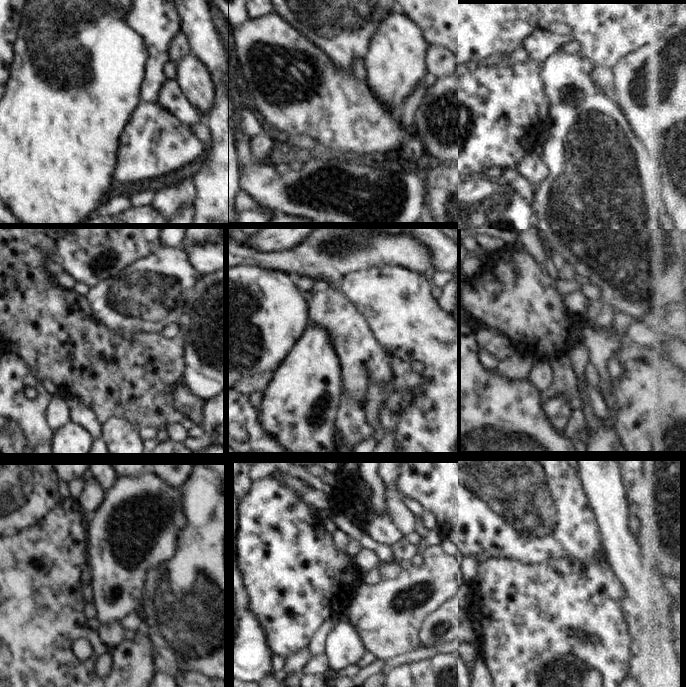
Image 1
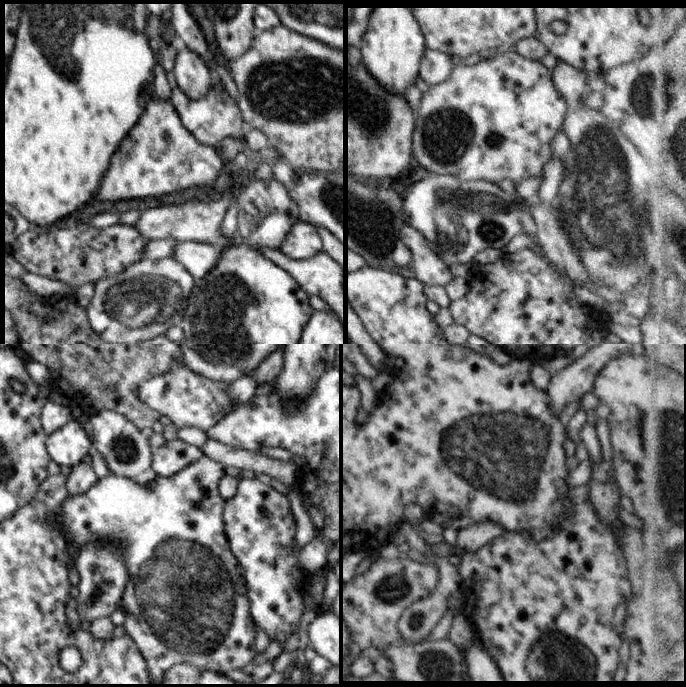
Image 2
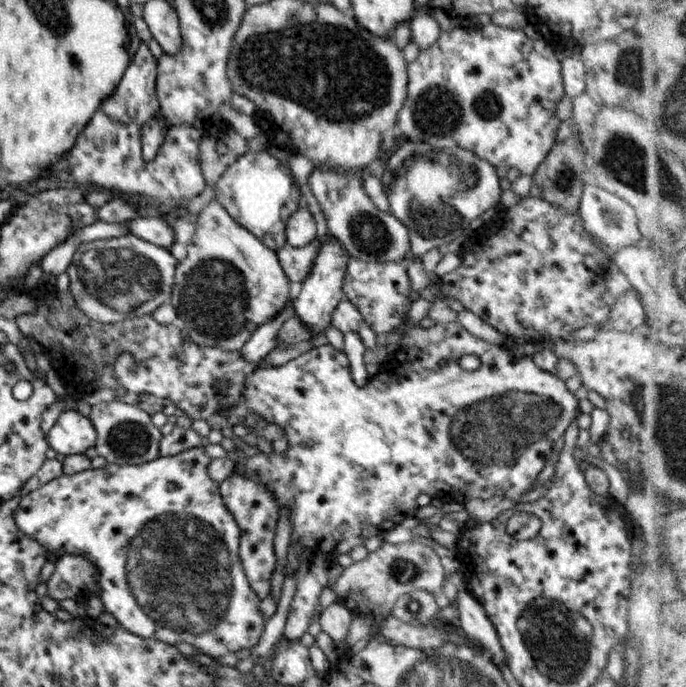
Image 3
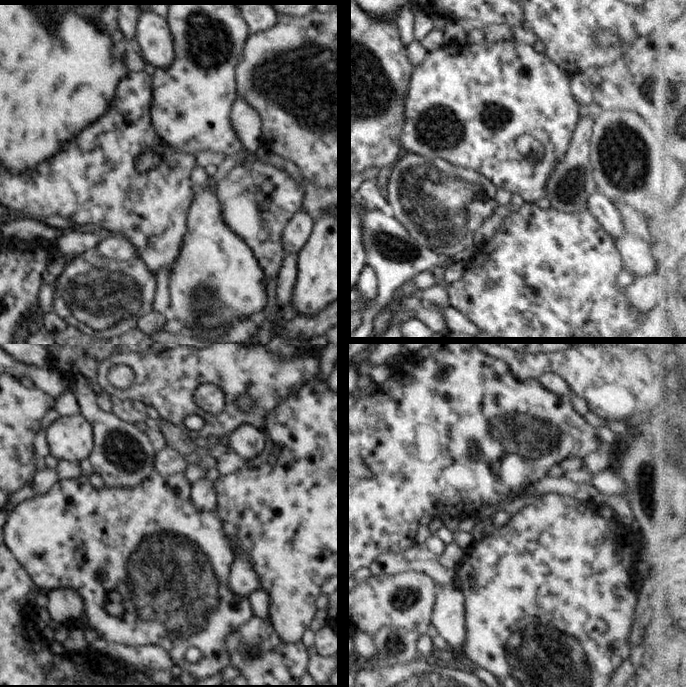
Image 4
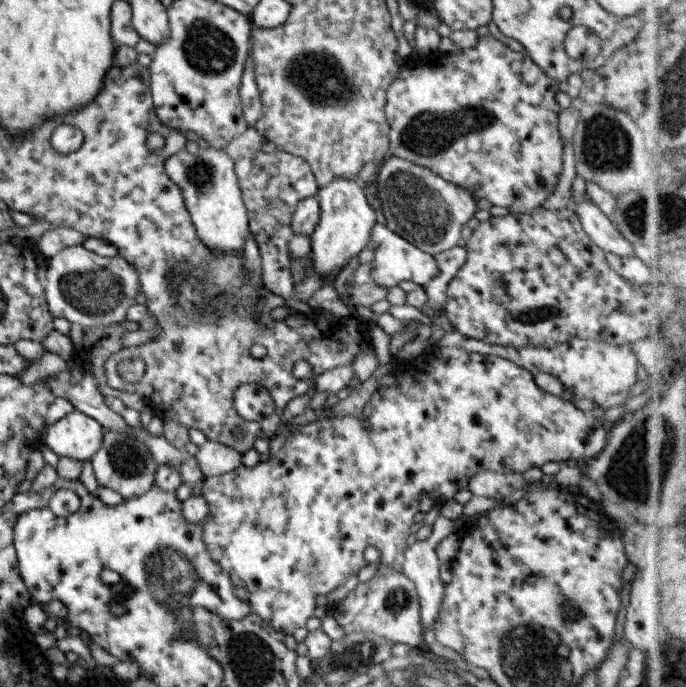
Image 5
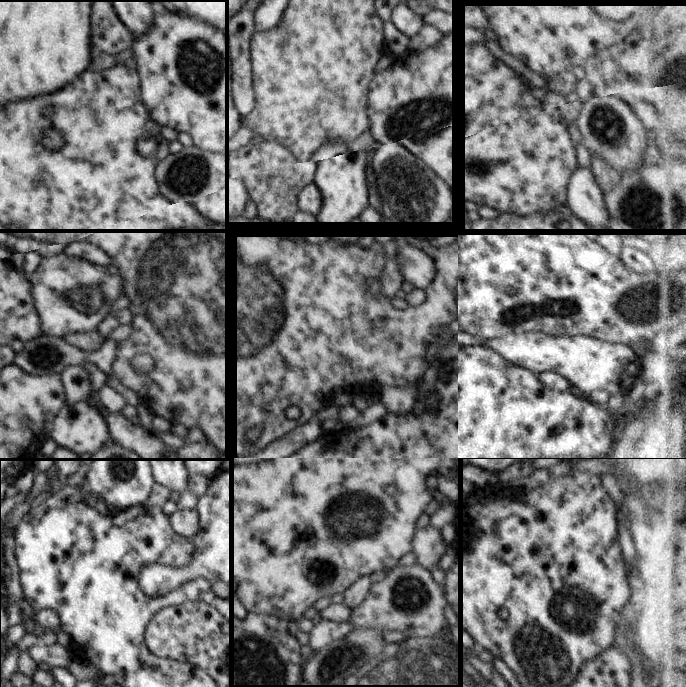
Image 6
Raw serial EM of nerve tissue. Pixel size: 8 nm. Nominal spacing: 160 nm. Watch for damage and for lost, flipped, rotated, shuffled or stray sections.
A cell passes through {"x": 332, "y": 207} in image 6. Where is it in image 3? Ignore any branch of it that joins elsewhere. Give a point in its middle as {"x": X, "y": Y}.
{"x": 322, "y": 293}

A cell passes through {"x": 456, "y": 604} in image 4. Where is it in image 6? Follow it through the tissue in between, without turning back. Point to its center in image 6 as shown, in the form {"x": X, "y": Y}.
{"x": 428, "y": 545}

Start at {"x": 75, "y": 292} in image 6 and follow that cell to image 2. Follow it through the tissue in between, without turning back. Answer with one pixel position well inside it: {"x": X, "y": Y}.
{"x": 143, "y": 303}

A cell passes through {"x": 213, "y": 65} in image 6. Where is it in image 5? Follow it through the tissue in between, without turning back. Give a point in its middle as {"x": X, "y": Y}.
{"x": 195, "y": 77}

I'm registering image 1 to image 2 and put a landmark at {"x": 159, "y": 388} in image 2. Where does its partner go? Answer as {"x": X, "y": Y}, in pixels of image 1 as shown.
{"x": 157, "y": 386}

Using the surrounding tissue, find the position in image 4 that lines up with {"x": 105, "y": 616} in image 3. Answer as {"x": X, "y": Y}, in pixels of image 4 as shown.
{"x": 111, "y": 638}

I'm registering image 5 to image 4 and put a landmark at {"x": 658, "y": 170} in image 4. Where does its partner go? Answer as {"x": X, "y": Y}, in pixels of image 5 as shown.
{"x": 651, "y": 177}

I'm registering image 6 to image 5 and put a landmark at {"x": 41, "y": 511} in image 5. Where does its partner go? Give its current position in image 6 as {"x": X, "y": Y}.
{"x": 47, "y": 512}

